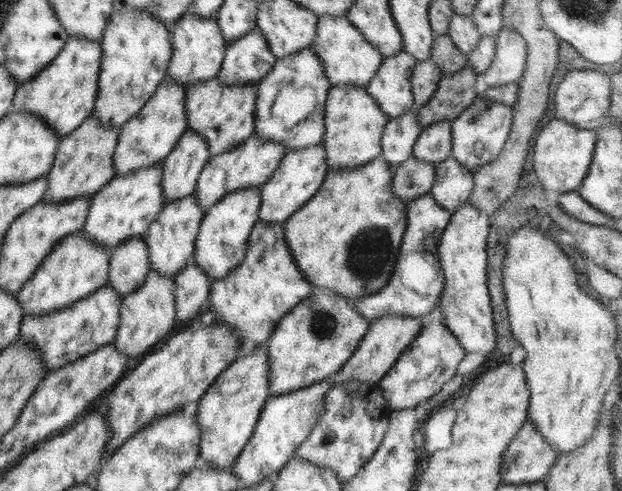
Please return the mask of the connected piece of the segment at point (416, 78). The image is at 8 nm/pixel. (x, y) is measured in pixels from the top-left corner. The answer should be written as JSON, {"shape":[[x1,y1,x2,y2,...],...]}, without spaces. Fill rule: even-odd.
{"shape":[[430,59,415,64,410,80,414,95,413,110,418,111,431,100,442,76,441,69]]}

